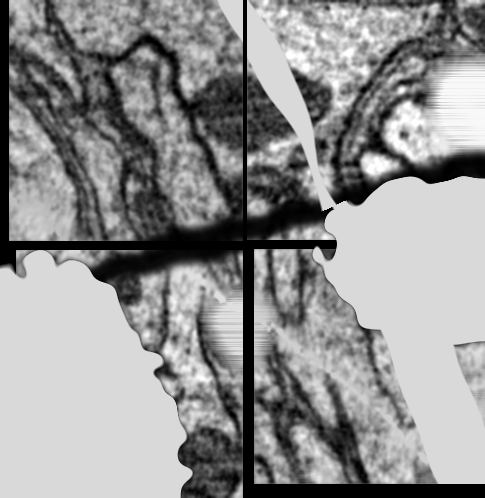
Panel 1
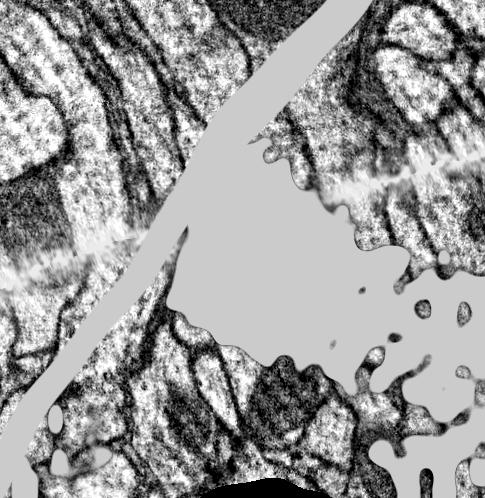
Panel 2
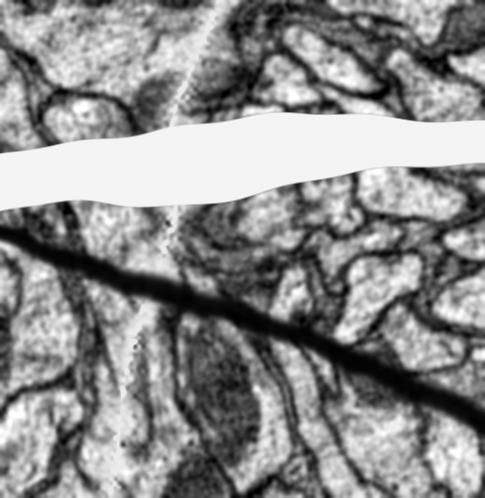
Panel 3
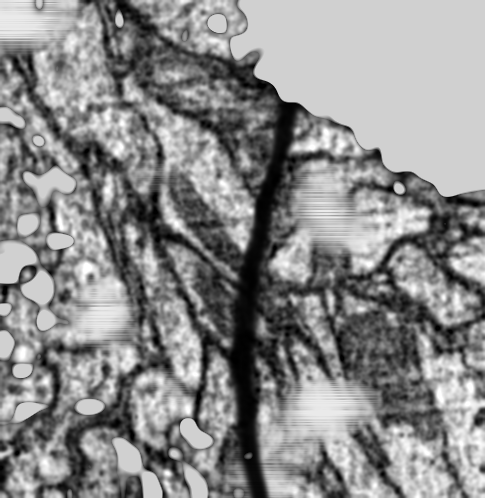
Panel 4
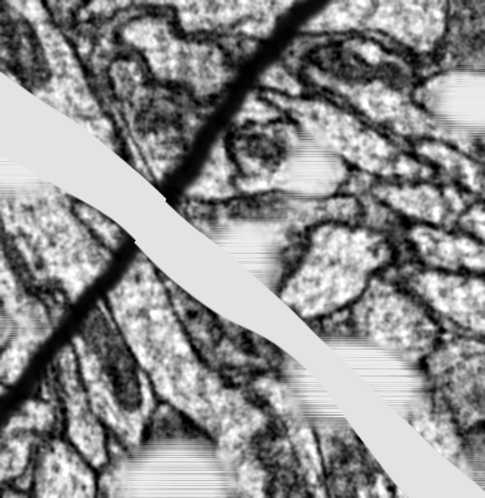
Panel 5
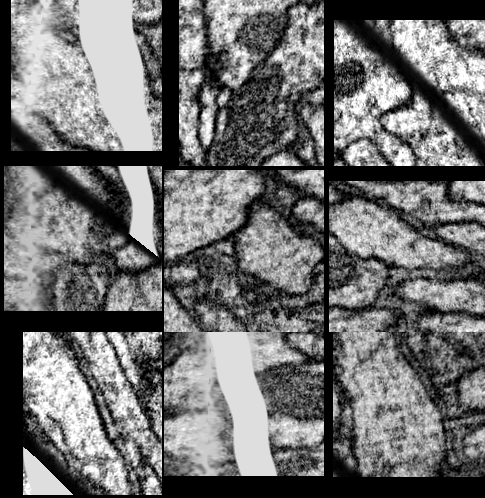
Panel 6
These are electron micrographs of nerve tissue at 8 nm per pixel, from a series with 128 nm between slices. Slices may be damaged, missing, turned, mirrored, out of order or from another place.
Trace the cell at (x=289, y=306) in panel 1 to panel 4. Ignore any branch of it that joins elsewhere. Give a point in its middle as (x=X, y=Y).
(x=310, y=306)

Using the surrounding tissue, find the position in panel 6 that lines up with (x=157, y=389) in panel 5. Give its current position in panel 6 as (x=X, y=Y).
(x=71, y=123)

